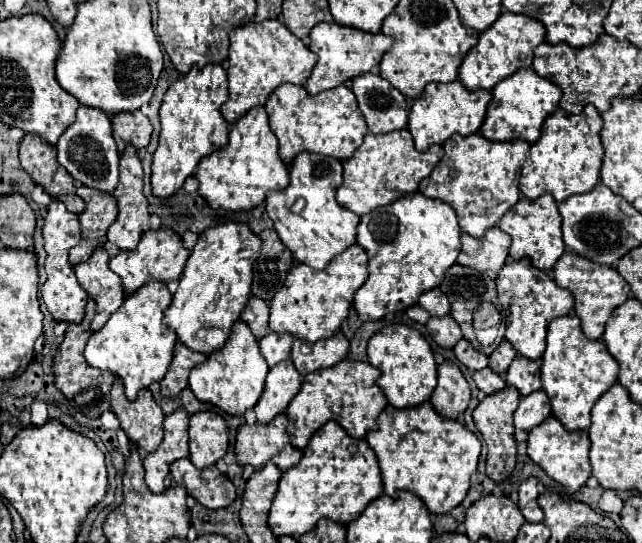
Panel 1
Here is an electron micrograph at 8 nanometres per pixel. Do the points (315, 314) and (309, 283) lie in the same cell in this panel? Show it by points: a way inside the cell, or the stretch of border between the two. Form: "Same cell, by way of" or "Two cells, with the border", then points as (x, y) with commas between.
Same cell, by way of (311, 299)

